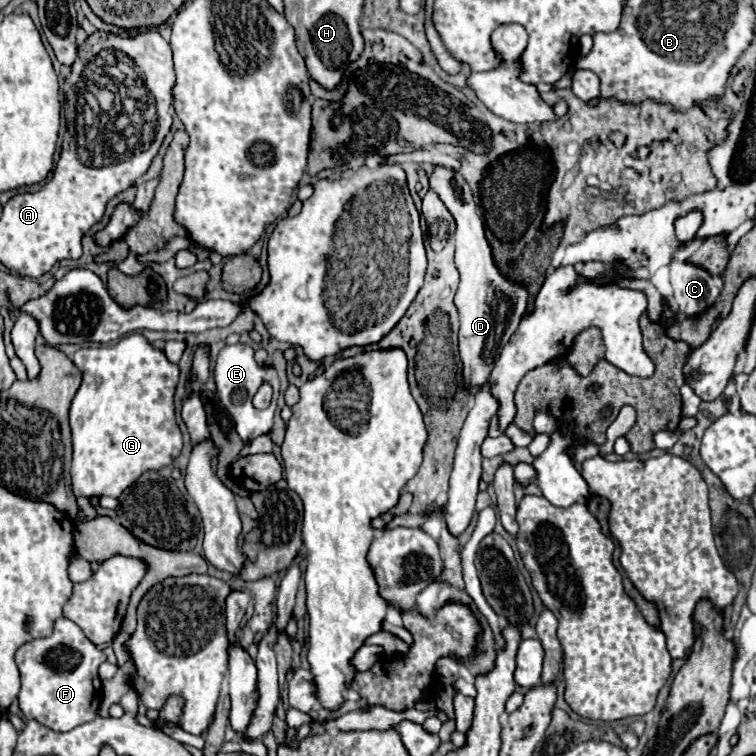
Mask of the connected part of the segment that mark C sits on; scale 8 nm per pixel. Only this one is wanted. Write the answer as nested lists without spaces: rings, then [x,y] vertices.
[[[672,261],[670,279],[674,287],[674,301],[684,315],[700,315],[720,295],[720,285],[704,267],[690,261]]]

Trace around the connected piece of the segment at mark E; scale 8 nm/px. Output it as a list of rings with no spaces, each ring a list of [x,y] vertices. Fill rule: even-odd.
[[[236,343],[236,345],[226,345],[216,359],[216,367],[214,367],[214,381],[216,381],[216,391],[218,391],[218,399],[222,401],[222,405],[228,409],[228,413],[234,417],[236,423],[236,431],[242,437],[244,443],[270,433],[272,429],[272,419],[274,419],[274,411],[276,411],[276,399],[278,399],[278,389],[280,389],[280,379],[274,367],[260,367],[254,361],[254,349],[246,343]],[[262,383],[270,383],[274,389],[274,397],[270,407],[266,409],[254,409],[252,405],[252,397],[256,395],[256,391],[260,389]]]

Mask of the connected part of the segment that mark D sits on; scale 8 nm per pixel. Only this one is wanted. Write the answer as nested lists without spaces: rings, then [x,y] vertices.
[[[434,167],[430,175],[430,187],[438,193],[446,209],[456,219],[456,267],[460,271],[460,285],[454,295],[454,305],[460,317],[460,359],[464,365],[464,381],[470,387],[480,387],[490,377],[494,361],[498,359],[504,343],[516,331],[528,303],[528,287],[508,279],[496,265],[492,257],[492,247],[484,233],[484,221],[480,217],[478,205],[472,197],[468,183],[452,169]]]

